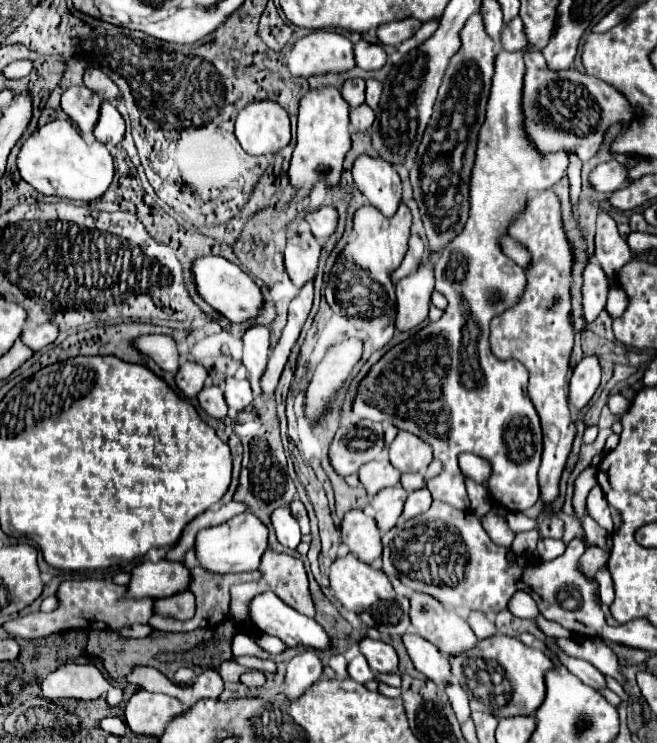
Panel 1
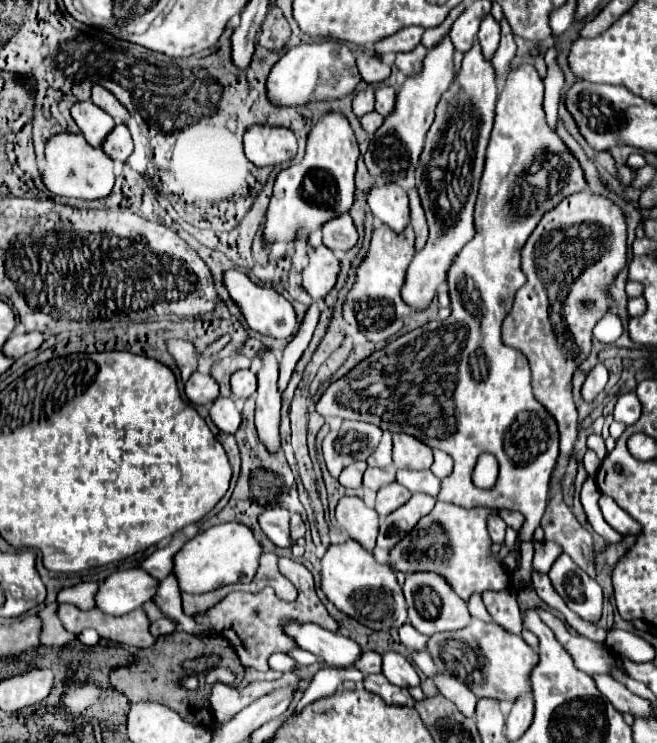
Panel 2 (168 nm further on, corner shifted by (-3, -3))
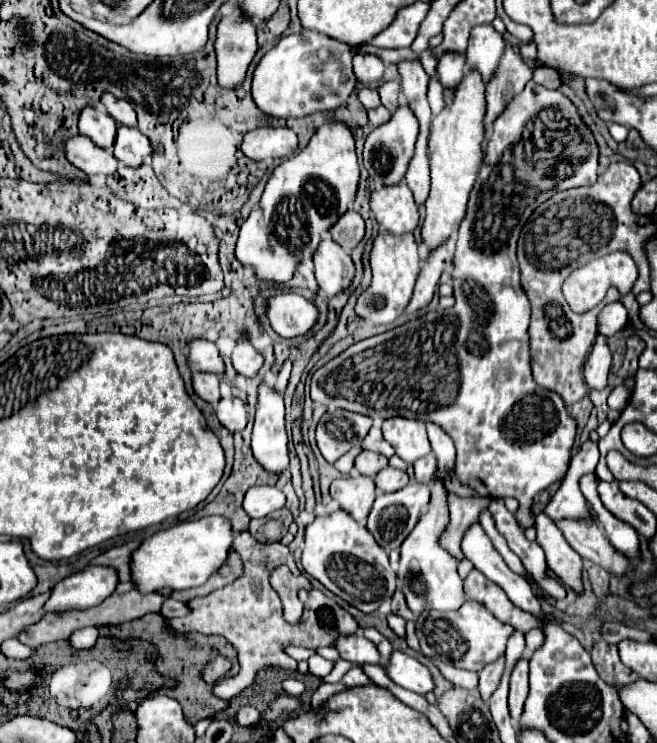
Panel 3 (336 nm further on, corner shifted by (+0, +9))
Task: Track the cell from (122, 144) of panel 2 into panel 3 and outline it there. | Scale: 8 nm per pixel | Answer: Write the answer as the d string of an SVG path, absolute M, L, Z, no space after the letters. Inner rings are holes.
M119 124L113 152L115 152L115 158L121 160L123 164L137 168L143 162L143 156L151 154L151 144L147 136L143 136L137 128Z

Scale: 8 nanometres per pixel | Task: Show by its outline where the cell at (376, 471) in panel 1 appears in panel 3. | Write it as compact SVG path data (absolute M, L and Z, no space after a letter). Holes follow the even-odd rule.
M363 450L363 452L355 458L355 468L357 468L357 472L363 474L363 476L369 476L369 478L373 478L373 476L375 476L379 470L383 470L387 464L389 464L389 460L387 460L385 456L381 456L381 454L377 454L377 452L367 452L367 450Z

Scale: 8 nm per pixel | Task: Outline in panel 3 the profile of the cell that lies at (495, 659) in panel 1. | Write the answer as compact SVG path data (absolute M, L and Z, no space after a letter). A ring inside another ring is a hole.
M467 600L467 604L463 604L463 608L455 612L427 610L419 614L417 620L417 638L423 654L435 656L437 660L453 664L455 668L465 668L473 672L479 672L483 666L505 656L505 646L513 632L515 628L499 622L483 604L475 600Z

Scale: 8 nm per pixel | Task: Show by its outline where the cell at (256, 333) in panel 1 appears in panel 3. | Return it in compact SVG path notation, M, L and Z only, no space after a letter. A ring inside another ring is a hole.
M265 382L259 386L257 396L257 412L253 422L253 438L251 448L259 464L269 472L283 472L289 466L287 452L287 434L285 434L285 408L283 396Z

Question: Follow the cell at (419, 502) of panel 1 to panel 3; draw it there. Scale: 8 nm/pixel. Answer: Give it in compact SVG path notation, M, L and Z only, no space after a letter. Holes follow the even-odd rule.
M411 480L405 488L401 488L397 492L379 494L377 500L375 500L375 504L373 504L373 508L371 508L367 528L375 536L375 540L379 542L379 546L383 546L389 552L391 550L397 550L403 544L403 540L409 536L411 528L415 528L419 516L427 508L429 500L431 500L429 486L427 484L421 484L421 482L415 482L415 480Z

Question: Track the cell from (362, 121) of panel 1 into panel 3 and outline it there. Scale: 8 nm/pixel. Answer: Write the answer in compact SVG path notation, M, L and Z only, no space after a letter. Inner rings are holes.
M379 106L379 108L369 110L369 122L371 122L373 128L379 126L379 124L383 124L383 122L387 122L389 118L391 118L391 112L385 106Z

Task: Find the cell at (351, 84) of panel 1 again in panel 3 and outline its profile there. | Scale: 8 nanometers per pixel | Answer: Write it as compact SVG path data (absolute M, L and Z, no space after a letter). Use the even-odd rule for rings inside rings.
M365 86L365 88L361 88L361 90L359 90L359 100L361 100L361 104L363 104L367 110L369 110L369 108L375 108L375 106L381 104L379 94L377 94L377 90L375 90L373 86Z

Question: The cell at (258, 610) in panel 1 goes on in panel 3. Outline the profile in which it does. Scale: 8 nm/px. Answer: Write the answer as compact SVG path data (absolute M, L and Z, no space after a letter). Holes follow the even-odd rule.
M355 632L351 636L337 636L333 646L343 660L355 664L379 664L379 652L375 644L371 644L361 632Z

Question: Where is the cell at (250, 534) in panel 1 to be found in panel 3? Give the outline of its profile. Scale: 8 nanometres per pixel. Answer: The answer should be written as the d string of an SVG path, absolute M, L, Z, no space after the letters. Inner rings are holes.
M205 516L191 522L181 522L173 528L161 530L147 538L137 552L133 552L131 578L137 582L141 592L157 592L159 588L185 590L201 586L229 560L229 550L233 548L235 532L227 518Z

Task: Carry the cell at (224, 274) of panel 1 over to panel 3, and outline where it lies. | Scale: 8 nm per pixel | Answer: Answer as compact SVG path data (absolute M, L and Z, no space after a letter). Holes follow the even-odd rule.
M281 292L267 300L265 314L271 322L271 328L283 336L303 336L317 320L317 308L295 292Z

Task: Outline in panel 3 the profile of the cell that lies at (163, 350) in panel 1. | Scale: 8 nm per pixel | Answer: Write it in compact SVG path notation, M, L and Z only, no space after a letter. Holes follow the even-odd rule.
M195 338L189 340L187 344L187 366L191 368L191 372L199 370L199 372L215 372L221 374L223 372L223 360L219 356L219 350L213 342Z

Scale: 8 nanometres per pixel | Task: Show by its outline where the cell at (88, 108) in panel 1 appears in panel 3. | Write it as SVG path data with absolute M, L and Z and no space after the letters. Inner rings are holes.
M85 106L79 114L79 132L91 138L101 148L111 150L115 140L117 122L111 120L109 112L101 106Z

